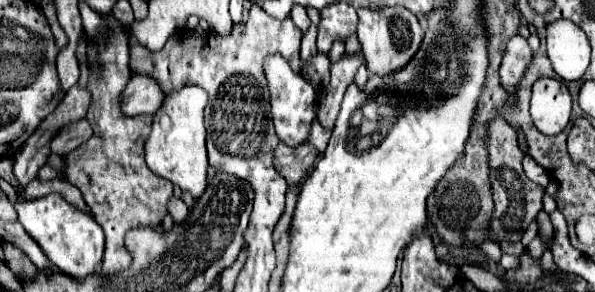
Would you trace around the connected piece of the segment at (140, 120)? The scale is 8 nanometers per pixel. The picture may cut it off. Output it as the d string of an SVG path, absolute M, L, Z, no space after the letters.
M112 17L112 35L106 41L96 39L98 45L100 45L98 61L102 65L102 75L98 79L96 75L90 73L90 81L88 83L92 83L92 87L90 87L90 91L92 91L92 107L90 107L90 111L86 115L88 119L92 119L94 135L92 135L92 139L84 147L78 147L76 151L66 155L66 173L64 173L64 177L82 191L82 197L88 203L96 223L104 229L104 235L106 235L106 253L104 253L102 271L106 275L114 275L114 273L124 271L126 267L130 267L132 257L130 257L130 251L124 245L126 233L132 231L132 229L138 229L138 227L160 229L162 227L162 219L168 215L168 201L172 197L172 183L168 179L164 179L164 177L154 175L148 169L148 165L144 163L144 143L146 143L148 135L152 133L154 117L152 115L130 117L120 107L120 95L122 95L122 91L126 89L126 85L128 85L128 81L132 77L130 53L128 53L128 49L130 49L128 47L128 37L124 35L124 31L120 31L120 27L122 25Z

